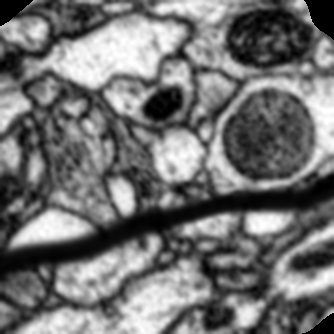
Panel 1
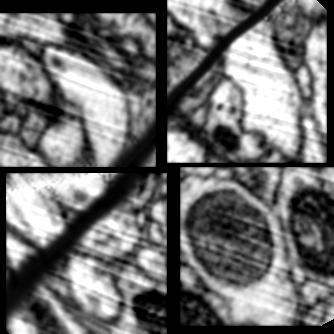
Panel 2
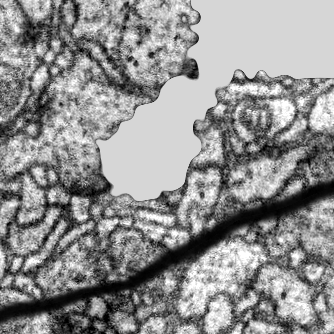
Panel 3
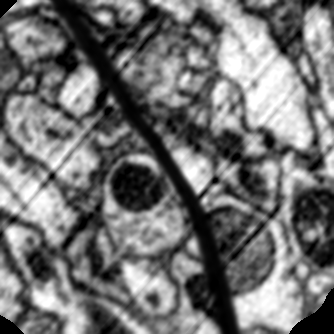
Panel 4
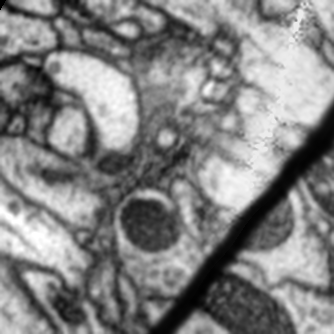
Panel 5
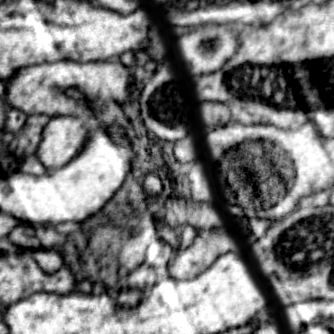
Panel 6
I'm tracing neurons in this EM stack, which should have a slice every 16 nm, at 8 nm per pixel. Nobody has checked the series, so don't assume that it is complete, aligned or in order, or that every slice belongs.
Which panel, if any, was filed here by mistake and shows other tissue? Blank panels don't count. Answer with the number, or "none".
3

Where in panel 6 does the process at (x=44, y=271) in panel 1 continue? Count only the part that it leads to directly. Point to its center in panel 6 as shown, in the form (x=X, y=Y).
(x=14, y=122)

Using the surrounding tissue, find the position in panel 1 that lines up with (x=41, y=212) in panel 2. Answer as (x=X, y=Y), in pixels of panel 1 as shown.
(x=157, y=292)

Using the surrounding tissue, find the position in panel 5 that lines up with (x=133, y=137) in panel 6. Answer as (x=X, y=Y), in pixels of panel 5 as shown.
(x=128, y=170)

